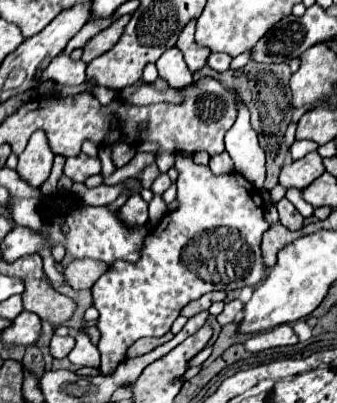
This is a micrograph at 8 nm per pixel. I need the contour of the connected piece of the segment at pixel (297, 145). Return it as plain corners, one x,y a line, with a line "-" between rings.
295,140
293,146
289,148
289,152
291,152
291,158
297,160
297,158
303,158
303,156
307,156
309,152
317,150
317,146
319,146
319,144
313,142
313,140

